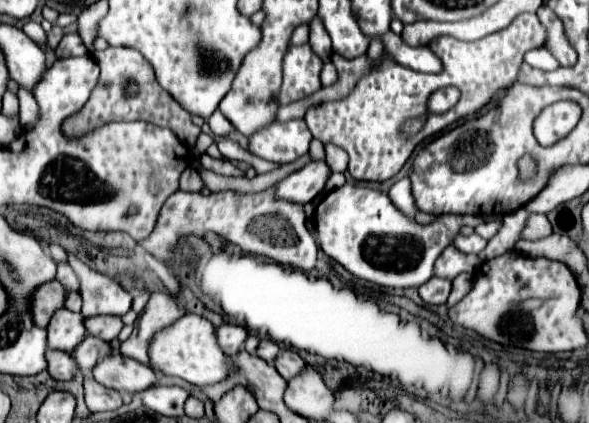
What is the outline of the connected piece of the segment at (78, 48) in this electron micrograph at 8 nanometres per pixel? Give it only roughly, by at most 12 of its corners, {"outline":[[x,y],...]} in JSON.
{"outline":[[77,33],[65,35],[55,49],[57,59],[87,55]]}

